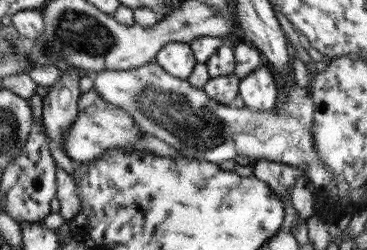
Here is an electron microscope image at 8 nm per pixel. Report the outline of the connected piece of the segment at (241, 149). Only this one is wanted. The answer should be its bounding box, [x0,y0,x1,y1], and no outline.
[92,62,332,192]

